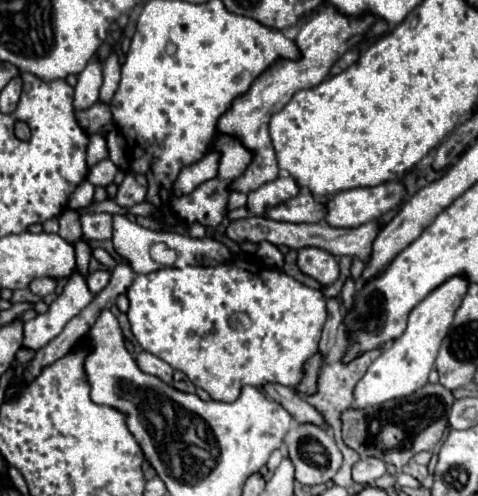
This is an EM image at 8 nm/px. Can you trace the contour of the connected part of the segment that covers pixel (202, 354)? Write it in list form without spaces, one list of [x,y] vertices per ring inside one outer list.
[[[232,258],[230,262],[218,264],[218,266],[186,266],[186,268],[162,268],[156,270],[152,274],[144,274],[144,276],[136,276],[136,280],[132,282],[132,286],[128,288],[128,300],[130,300],[130,310],[128,310],[128,320],[132,326],[132,334],[134,338],[140,342],[142,350],[152,352],[154,356],[162,358],[164,362],[168,362],[174,370],[184,372],[190,382],[198,388],[204,388],[212,400],[218,402],[234,402],[240,396],[240,390],[244,386],[254,386],[258,390],[264,388],[264,384],[282,384],[282,386],[290,386],[296,388],[300,384],[300,380],[304,378],[304,364],[316,354],[318,350],[318,340],[320,340],[320,332],[322,326],[326,322],[326,298],[322,296],[320,290],[308,288],[304,284],[300,284],[298,280],[290,278],[288,274],[280,272],[280,270],[266,270],[266,268],[258,268],[256,264],[252,264],[246,258]]]

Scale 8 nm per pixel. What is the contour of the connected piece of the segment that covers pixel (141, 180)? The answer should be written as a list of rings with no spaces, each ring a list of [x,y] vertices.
[[[126,174],[124,182],[118,186],[116,202],[120,206],[134,206],[146,198],[148,192],[148,182],[144,174]]]

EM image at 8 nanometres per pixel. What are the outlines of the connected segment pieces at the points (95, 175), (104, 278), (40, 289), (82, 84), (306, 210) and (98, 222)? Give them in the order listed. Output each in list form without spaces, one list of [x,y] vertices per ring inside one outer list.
[[[102,160],[102,162],[98,162],[96,166],[90,168],[90,176],[88,176],[88,180],[90,180],[94,186],[98,186],[98,184],[108,186],[108,184],[114,180],[116,170],[118,170],[118,168],[114,166],[112,160]]]
[[[98,270],[98,272],[92,272],[88,276],[88,288],[92,294],[98,294],[110,280],[110,272],[108,270]]]
[[[36,278],[36,280],[32,280],[32,284],[30,284],[30,290],[32,290],[36,296],[40,296],[40,298],[52,294],[54,288],[56,288],[56,280],[54,280],[54,278]]]
[[[94,56],[88,66],[78,74],[76,82],[76,94],[74,94],[74,108],[86,110],[98,100],[98,92],[102,86],[102,62],[98,56]]]
[[[302,190],[296,198],[284,204],[278,204],[274,208],[268,208],[264,212],[264,218],[276,220],[276,222],[292,222],[292,224],[320,222],[324,218],[324,212],[320,212],[320,204],[322,202],[316,202],[308,190]]]
[[[84,214],[80,216],[82,232],[86,240],[108,240],[112,236],[112,216],[102,214]]]

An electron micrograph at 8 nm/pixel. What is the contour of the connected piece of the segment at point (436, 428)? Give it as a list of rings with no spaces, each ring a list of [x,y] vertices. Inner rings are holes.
[[[426,384],[404,400],[390,400],[388,404],[344,412],[344,442],[354,448],[362,458],[382,458],[386,464],[396,462],[398,454],[398,470],[408,464],[418,452],[432,452],[434,446],[442,440],[442,434],[448,426],[448,410],[454,402],[450,390],[442,384]]]

